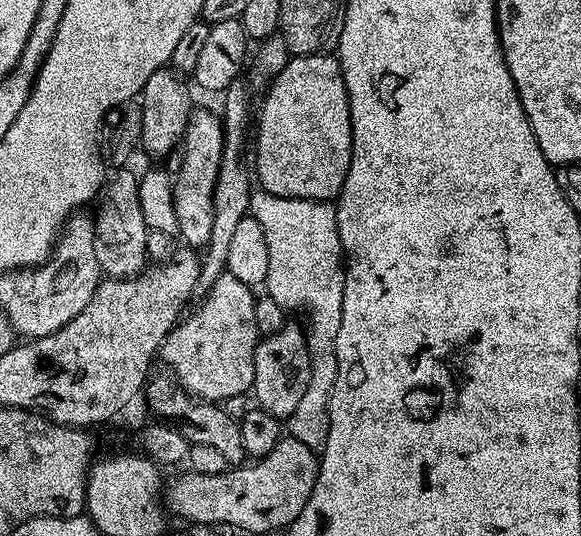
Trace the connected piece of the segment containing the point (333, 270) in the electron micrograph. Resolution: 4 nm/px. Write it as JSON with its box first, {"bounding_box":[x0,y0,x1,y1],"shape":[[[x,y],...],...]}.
{"bounding_box":[250,191,345,451],"shape":[[[262,191],[251,194],[250,216],[261,223],[261,231],[265,231],[265,243],[269,246],[269,271],[265,282],[266,296],[271,297],[284,311],[300,309],[307,316],[305,332],[311,374],[305,395],[301,395],[301,403],[297,403],[297,411],[286,418],[286,432],[297,443],[305,443],[305,447],[321,451],[329,439],[329,399],[333,391],[333,383],[337,379],[337,331],[341,331],[341,311],[343,310],[343,271],[345,258],[341,247],[341,235],[337,231],[336,206],[325,201],[309,199],[293,199]]]}

